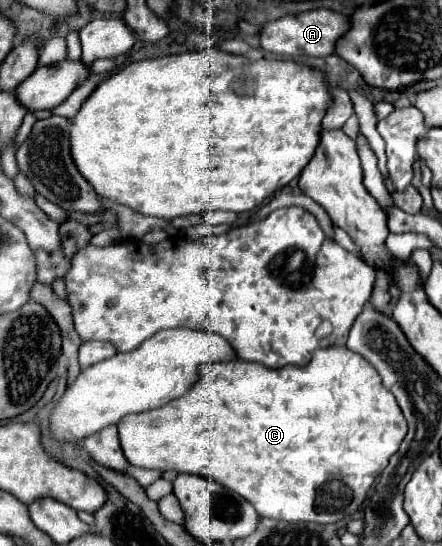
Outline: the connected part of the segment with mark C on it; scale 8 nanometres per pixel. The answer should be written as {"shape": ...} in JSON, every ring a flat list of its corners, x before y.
{"shape":[[327,347,327,349,315,351,311,361,303,367,287,365,281,369,269,369,269,367,263,367,261,363,247,363,247,361,201,365,199,381,183,397,173,399,171,403,151,409,151,411,127,415,117,423,117,429,119,429,119,441,121,441,123,455,127,457,127,461,133,467,157,469,161,473,177,471,177,473,189,473,189,475,203,475,203,477,235,491,243,499,247,499,257,509,257,513,261,517,269,517,269,519,277,519,277,521,345,523,349,515,353,515,357,509,361,509,361,505,367,499,367,491,371,489,375,479,381,475,381,471,387,467,389,457,397,453,397,449,407,433,407,423,405,423,405,417,403,417,395,397,391,395,391,391,387,391,381,385,379,373,361,355,349,351,347,347]]}

